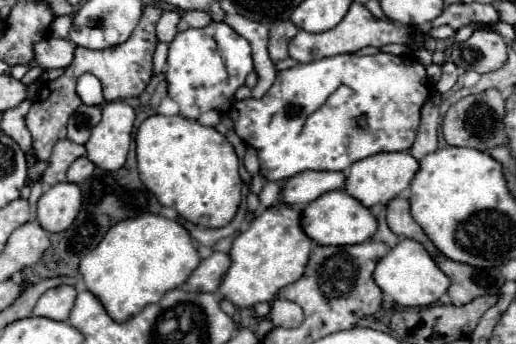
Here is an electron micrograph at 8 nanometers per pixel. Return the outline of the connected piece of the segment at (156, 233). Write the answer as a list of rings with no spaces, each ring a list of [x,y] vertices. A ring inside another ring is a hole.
[[[146,213],[110,227],[104,239],[82,257],[78,271],[86,289],[102,299],[106,313],[122,323],[138,315],[146,305],[158,303],[166,291],[184,285],[198,263],[200,257],[192,239],[180,223]]]

